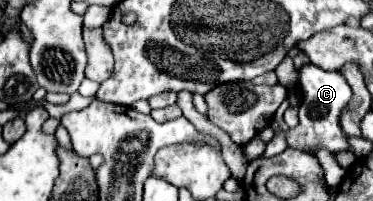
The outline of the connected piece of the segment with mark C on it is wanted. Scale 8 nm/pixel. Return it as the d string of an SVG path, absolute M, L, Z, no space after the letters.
M308 63L308 65L300 67L300 87L304 91L304 101L298 107L300 123L298 123L298 127L294 127L294 129L290 129L286 133L288 147L306 151L310 155L316 155L316 151L320 147L328 149L328 151L350 149L346 137L344 137L344 133L342 133L342 129L338 125L340 113L342 113L342 109L348 105L348 101L352 97L350 85L342 77L342 73L338 73L338 71L330 73L330 71L324 71L324 69L316 67L316 65L312 65L312 63Z

